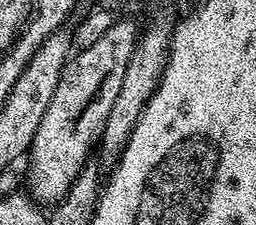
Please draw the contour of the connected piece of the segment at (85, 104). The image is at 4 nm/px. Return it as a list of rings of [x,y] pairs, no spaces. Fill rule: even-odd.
[[[118,18],[109,29],[96,42],[97,47],[82,47],[76,52],[81,63],[75,63],[71,58],[59,77],[58,85],[61,91],[55,89],[51,97],[51,105],[47,105],[47,113],[43,113],[43,121],[39,121],[39,129],[33,138],[31,156],[33,164],[29,167],[29,187],[34,199],[38,204],[56,205],[64,199],[65,194],[71,189],[71,185],[86,170],[85,162],[89,159],[89,150],[94,150],[95,144],[101,137],[107,116],[105,111],[111,113],[111,106],[115,102],[115,97],[122,88],[123,77],[127,70],[127,63],[131,61],[131,55],[135,53],[139,38],[139,27],[129,19]]]

